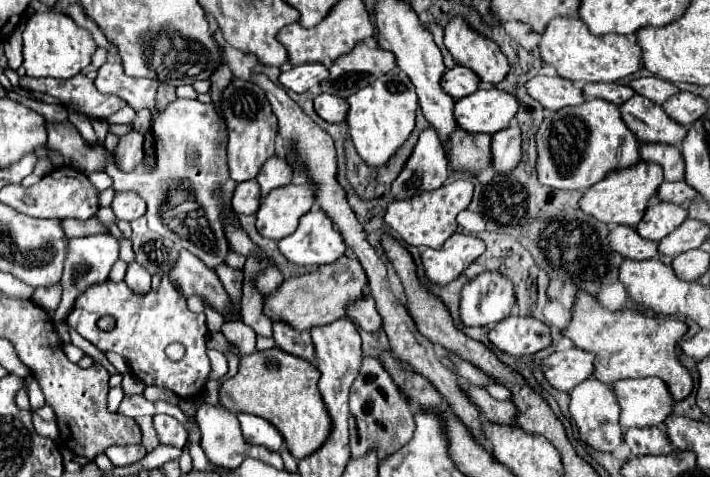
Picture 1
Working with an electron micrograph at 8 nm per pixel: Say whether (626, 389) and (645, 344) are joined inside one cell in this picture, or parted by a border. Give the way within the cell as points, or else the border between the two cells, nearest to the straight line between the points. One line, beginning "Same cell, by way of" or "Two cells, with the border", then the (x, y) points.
Two cells, with the border (612, 385), (615, 382), (624, 379), (657, 377), (663, 380), (663, 382), (667, 383), (669, 392), (671, 392), (672, 397), (675, 398), (676, 401)

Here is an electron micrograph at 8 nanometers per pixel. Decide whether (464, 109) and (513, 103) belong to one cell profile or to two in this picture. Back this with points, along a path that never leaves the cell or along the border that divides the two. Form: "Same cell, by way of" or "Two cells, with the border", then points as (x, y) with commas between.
Same cell, by way of (468, 112)

